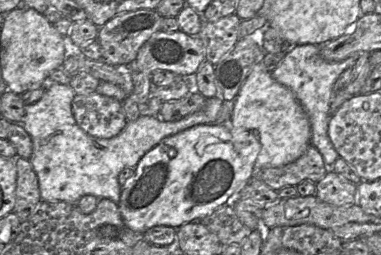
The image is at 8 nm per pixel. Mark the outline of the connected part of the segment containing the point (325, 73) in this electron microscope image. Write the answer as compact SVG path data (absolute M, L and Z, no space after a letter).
M302 44L289 51L271 72L277 82L292 90L303 106L311 124L311 144L321 153L328 167L331 167L339 157L328 135L333 86L342 72L354 66L356 59L357 55L352 55L342 61L329 62L321 57L318 45Z

